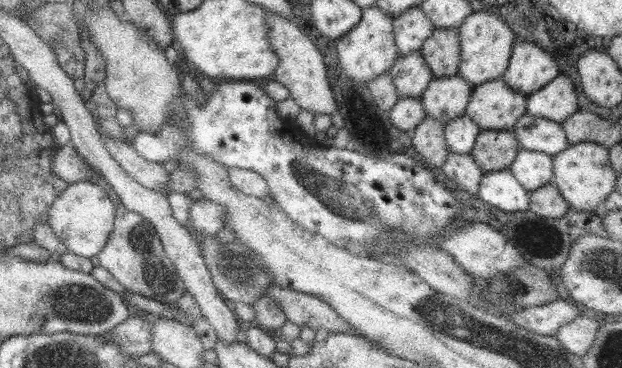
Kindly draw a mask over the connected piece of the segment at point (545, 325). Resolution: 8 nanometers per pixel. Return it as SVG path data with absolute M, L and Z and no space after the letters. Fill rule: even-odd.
M557 298L549 304L525 308L513 313L515 324L525 330L536 332L543 336L555 336L559 327L582 313L575 306L575 302L564 298Z

